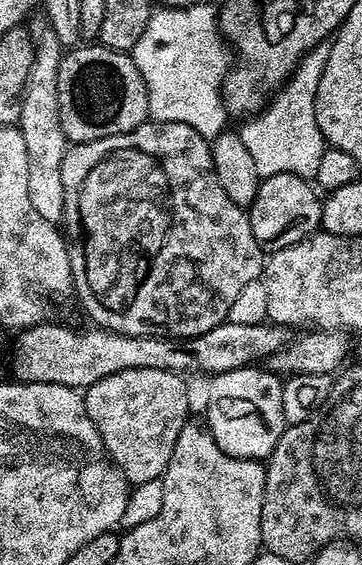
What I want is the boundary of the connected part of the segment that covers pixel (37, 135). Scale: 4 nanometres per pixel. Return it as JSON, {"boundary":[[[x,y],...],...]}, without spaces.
{"boundary":[[[43,28],[43,33],[37,34],[34,41],[34,62],[28,75],[20,117],[16,124],[28,147],[28,196],[32,199],[32,207],[36,207],[36,212],[42,218],[55,223],[61,222],[62,212],[68,209],[62,178],[62,160],[68,142],[64,135],[64,127],[60,127],[60,103],[56,91],[56,79],[63,52],[64,47],[50,28]]]}

